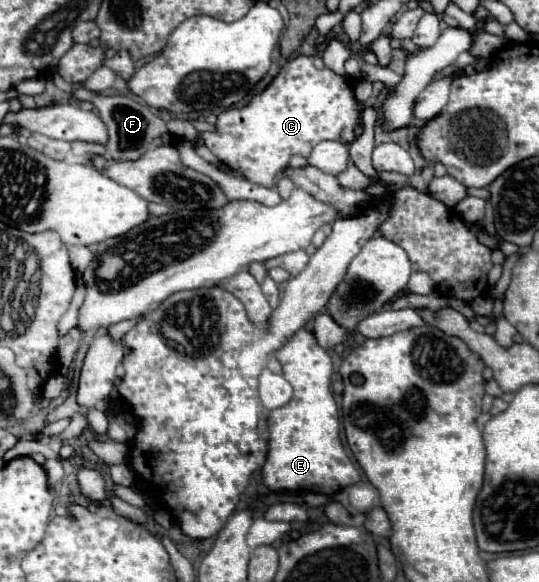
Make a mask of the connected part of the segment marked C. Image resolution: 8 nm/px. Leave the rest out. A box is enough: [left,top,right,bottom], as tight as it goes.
[197,54,361,188]

